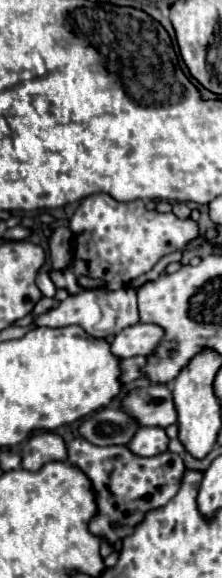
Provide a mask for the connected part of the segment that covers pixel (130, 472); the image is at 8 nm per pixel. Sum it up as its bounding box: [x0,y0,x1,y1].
[68,437,186,545]

